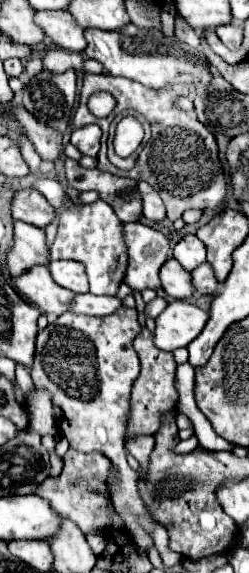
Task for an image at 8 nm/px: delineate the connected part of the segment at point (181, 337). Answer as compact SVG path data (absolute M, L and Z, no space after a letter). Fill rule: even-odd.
M172 301L156 319L154 343L162 351L174 351L194 341L208 321L208 313L190 301Z

